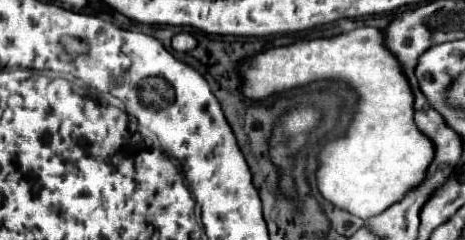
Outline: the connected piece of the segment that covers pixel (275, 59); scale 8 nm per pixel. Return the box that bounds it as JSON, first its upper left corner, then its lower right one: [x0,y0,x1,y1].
[242,27,436,221]

